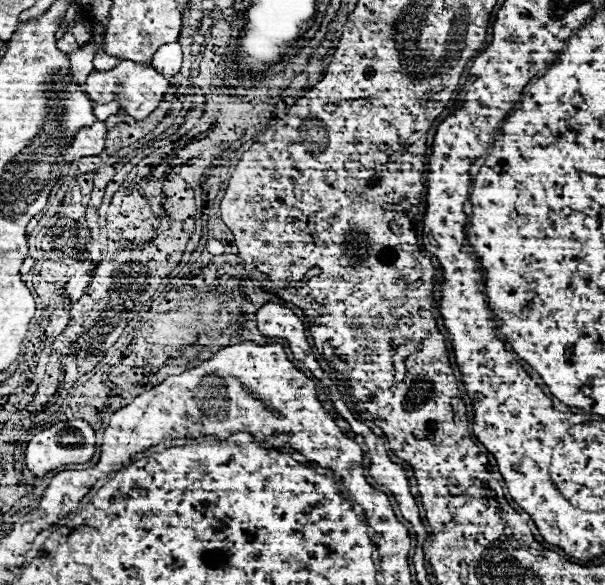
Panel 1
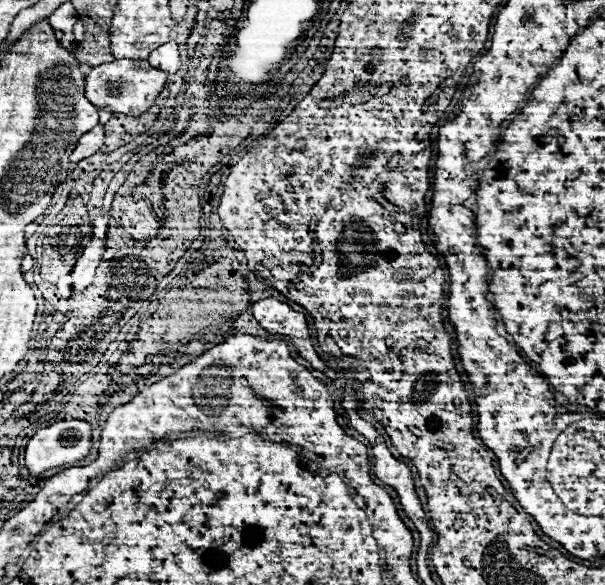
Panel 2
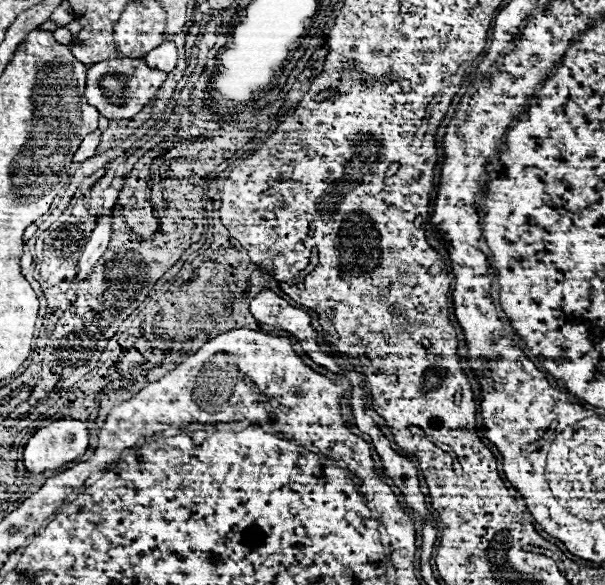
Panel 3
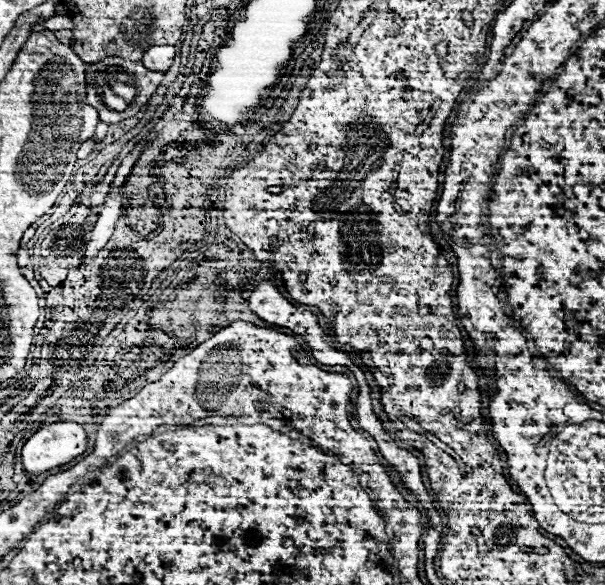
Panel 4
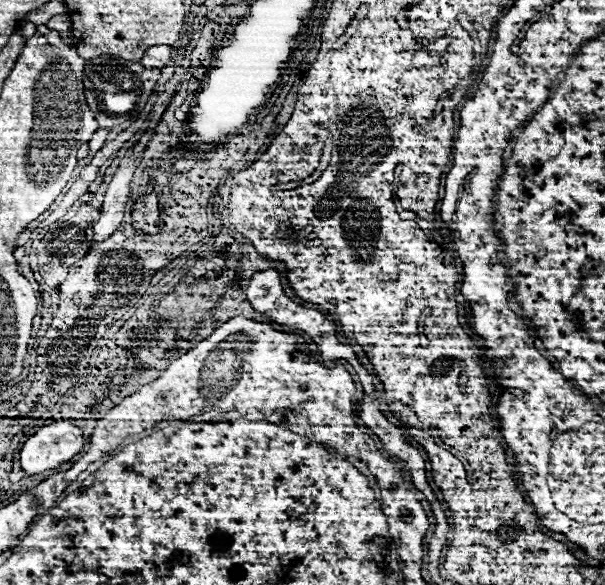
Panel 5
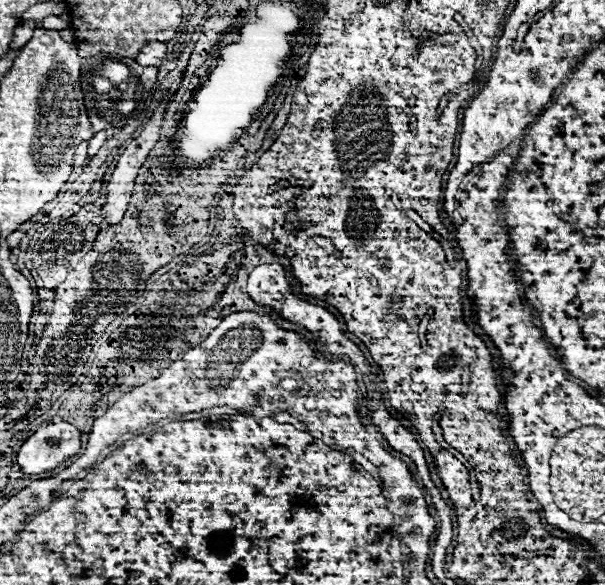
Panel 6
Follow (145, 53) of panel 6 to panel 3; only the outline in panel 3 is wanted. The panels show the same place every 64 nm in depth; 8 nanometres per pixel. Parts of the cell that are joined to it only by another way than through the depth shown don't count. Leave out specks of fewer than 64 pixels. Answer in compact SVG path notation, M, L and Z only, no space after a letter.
M164 42L158 48L150 50L144 56L144 60L146 60L146 64L150 68L156 68L156 70L162 70L162 72L172 72L176 68L176 64L178 64L176 44L174 42Z

